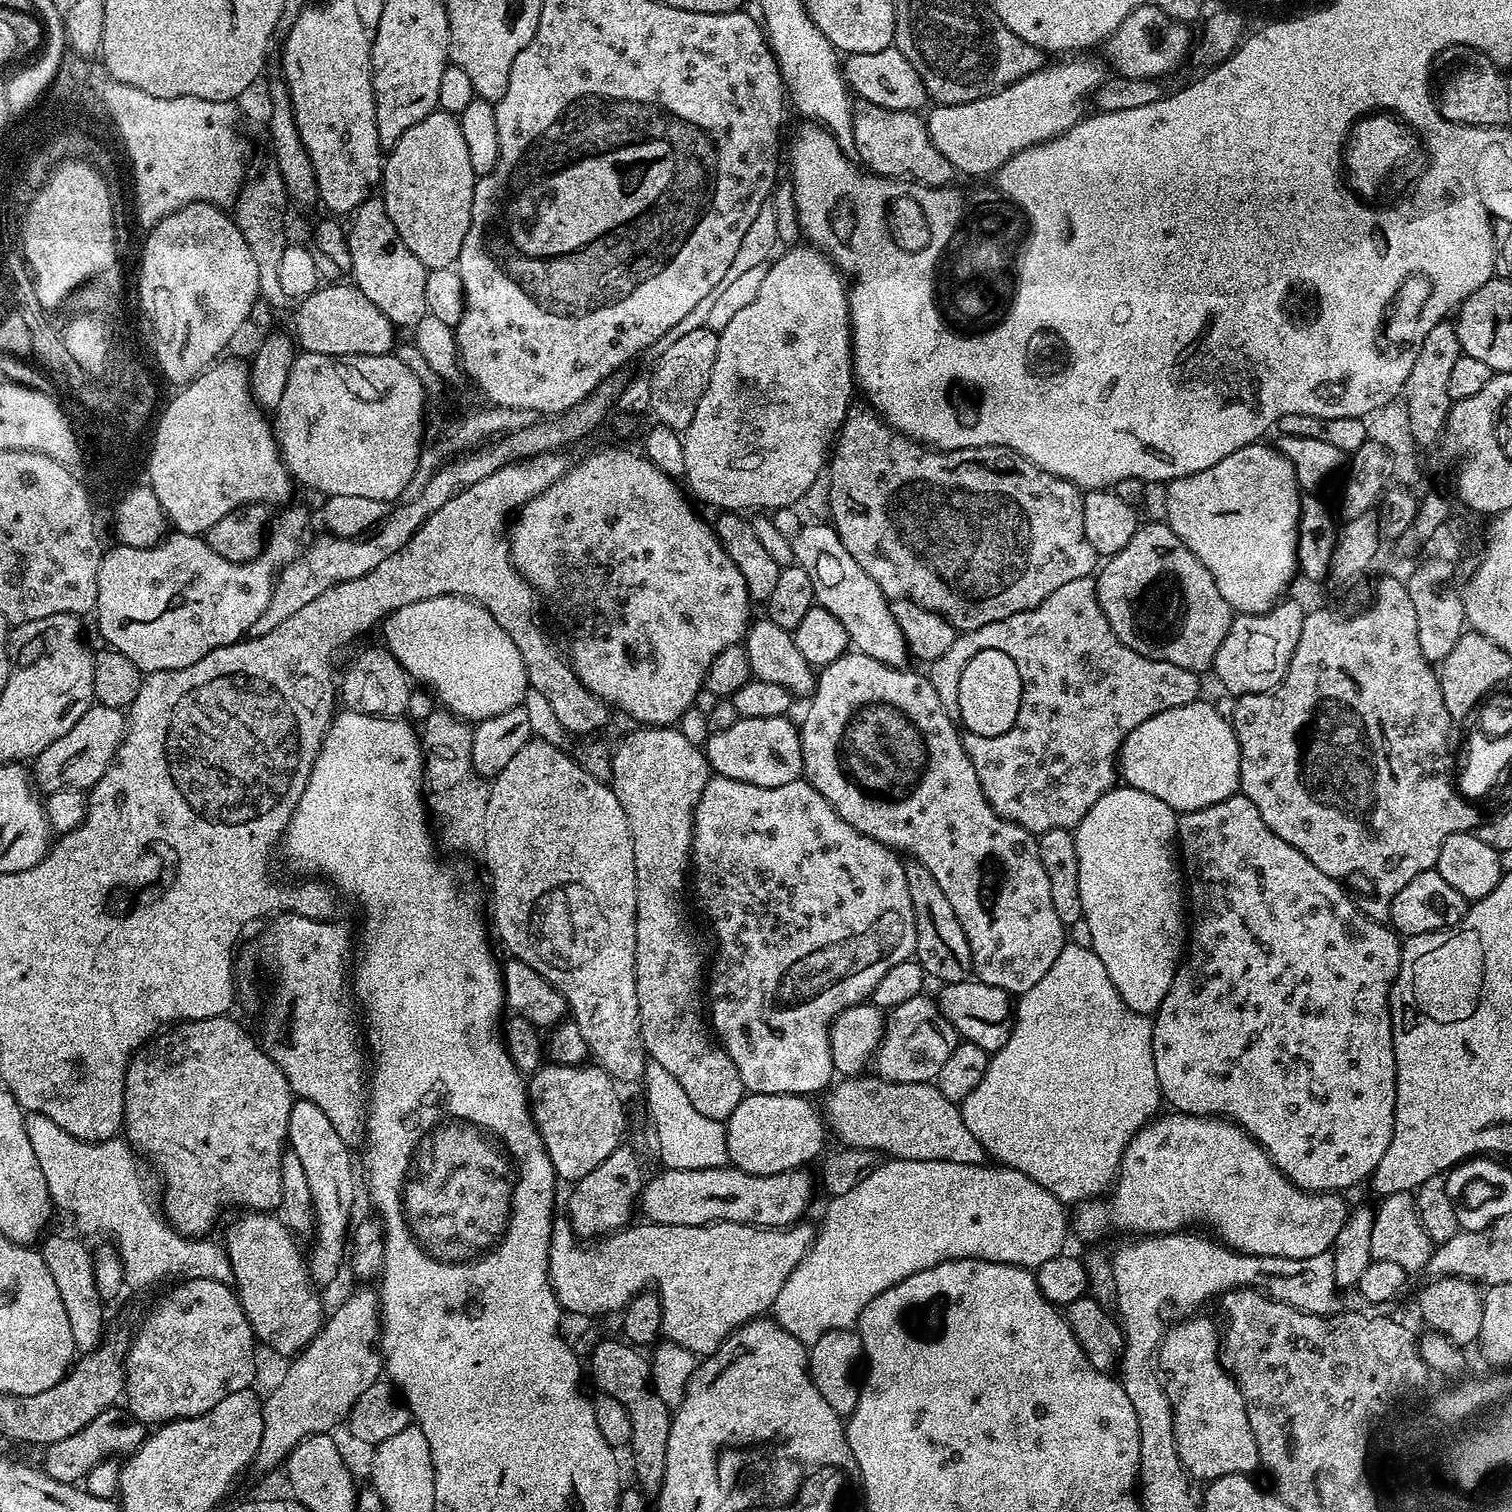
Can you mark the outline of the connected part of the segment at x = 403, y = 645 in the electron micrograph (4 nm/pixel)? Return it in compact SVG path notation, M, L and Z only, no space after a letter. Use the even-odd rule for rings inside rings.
M438 595L410 603L389 613L380 631L383 645L413 681L430 686L439 702L451 714L466 722L479 722L519 707L529 690L528 668L518 646L485 608L462 596Z

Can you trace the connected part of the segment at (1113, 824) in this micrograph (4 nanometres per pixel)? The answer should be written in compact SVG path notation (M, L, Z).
M1113 786L1082 818L1082 822L1076 825L1074 835L1076 838L1076 853L1078 854L1078 894L1082 898L1083 927L1088 927L1087 939L1090 946L1102 958L1102 966L1106 966L1106 974L1110 974L1110 982L1122 994L1122 1002L1130 1006L1130 1010L1145 1014L1154 1014L1162 1006L1162 998L1166 998L1166 990L1170 990L1170 982L1174 982L1174 974L1180 966L1180 961L1186 951L1186 884L1182 879L1181 869L1178 867L1177 857L1174 855L1176 838L1177 812L1166 802L1154 798L1154 794L1146 794L1137 788L1127 786Z

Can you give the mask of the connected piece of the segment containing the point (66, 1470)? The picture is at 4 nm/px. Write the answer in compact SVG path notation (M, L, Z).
M113 1406L107 1408L98 1418L94 1418L78 1434L70 1438L62 1438L62 1442L54 1442L43 1449L44 1464L42 1470L50 1478L58 1482L76 1484L83 1481L88 1471L98 1466L105 1458L124 1458L136 1451L140 1443L144 1441L146 1435L145 1425L139 1420L133 1420L127 1411Z

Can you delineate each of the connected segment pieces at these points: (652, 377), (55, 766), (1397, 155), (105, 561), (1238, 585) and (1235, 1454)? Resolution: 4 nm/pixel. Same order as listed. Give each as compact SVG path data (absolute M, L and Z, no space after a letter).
M708 327L693 330L678 338L664 354L655 359L654 368L648 374L650 398L647 405L656 416L655 421L674 431L682 432L693 420L697 402L709 384L710 371L714 368L717 357L718 334Z
M99 703L88 708L86 714L82 714L82 718L78 718L78 722L74 722L62 738L58 738L58 742L50 742L46 750L35 756L30 768L35 787L44 794L58 790L91 790L112 764L124 740L125 727L126 716L121 709L108 708Z
M1368 114L1352 125L1342 148L1342 168L1351 191L1357 197L1368 198L1364 196L1374 195L1387 182L1388 175L1411 154L1412 140L1408 135L1410 135L1409 129L1392 114Z
M285 507L283 510L275 513L274 519L271 521L270 527L266 533L264 541L264 551L256 556L250 562L226 562L226 558L222 558L222 554L214 554L214 550L210 550L207 539L204 536L188 536L185 532L173 531L171 534L165 535L160 543L150 546L149 548L125 548L123 546L115 546L103 553L98 566L98 602L94 619L100 627L100 632L104 635L103 642L109 649L120 651L134 664L141 673L149 672L165 672L166 670L178 670L190 666L194 662L198 662L202 658L206 658L206 654L210 654L214 650L218 650L227 644L234 644L238 640L243 640L251 633L254 622L268 607L270 602L272 588L275 586L277 573L285 567L292 559L301 553L302 545L305 543L304 531L308 528L308 512L304 508Z
M1257 442L1226 454L1222 462L1215 462L1209 469L1169 480L1166 489L1163 519L1216 580L1218 594L1226 598L1233 613L1249 616L1270 611L1287 593L1284 591L1292 575L1295 577L1298 572L1296 527L1300 521L1302 489L1296 481L1294 466L1275 447L1267 448L1264 442Z
M1189 1315L1181 1319L1184 1320L1181 1324L1173 1323L1165 1331L1164 1339L1161 1340L1158 1349L1158 1368L1166 1377L1168 1400L1172 1403L1174 1438L1178 1446L1178 1458L1193 1481L1211 1482L1226 1474L1243 1476L1255 1473L1255 1468L1259 1469L1261 1463L1254 1430L1250 1430L1246 1402L1242 1398L1236 1379L1222 1363L1222 1356L1218 1351L1217 1321L1215 1324L1210 1317L1200 1315Z

